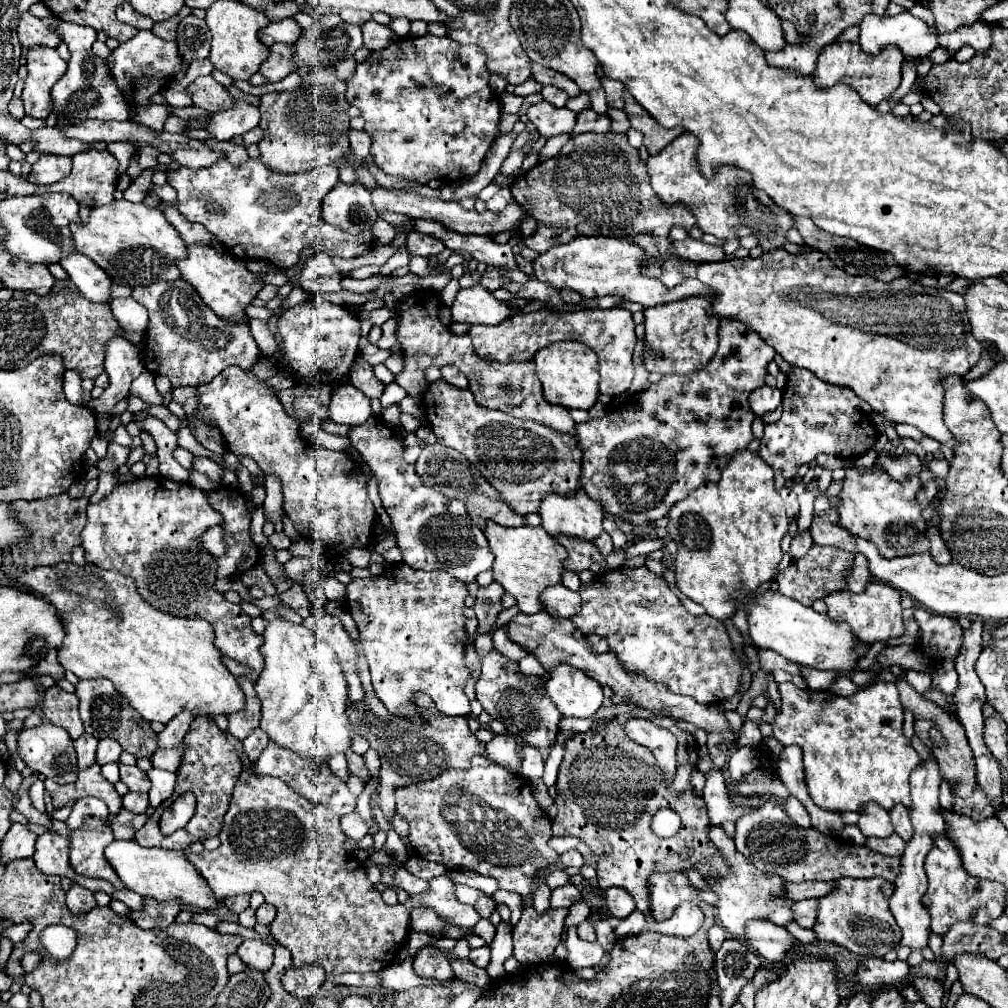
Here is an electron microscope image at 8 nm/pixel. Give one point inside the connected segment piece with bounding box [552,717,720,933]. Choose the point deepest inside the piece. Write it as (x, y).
(601, 770)

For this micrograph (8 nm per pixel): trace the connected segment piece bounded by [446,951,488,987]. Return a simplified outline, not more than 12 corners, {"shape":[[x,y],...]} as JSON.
{"shape":[[450,957],[458,979],[478,987],[488,985],[484,969],[476,969],[468,959]]}

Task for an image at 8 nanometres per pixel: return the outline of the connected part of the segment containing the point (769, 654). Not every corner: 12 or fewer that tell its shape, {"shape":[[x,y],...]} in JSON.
{"shape":[[758,649],[760,669],[772,673],[784,669],[800,673],[798,663],[786,661],[780,653]]}

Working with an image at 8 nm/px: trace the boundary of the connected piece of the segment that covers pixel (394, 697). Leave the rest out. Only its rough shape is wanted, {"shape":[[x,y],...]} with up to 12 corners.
{"shape":[[396,563],[352,579],[376,697],[470,715],[466,585]]}

